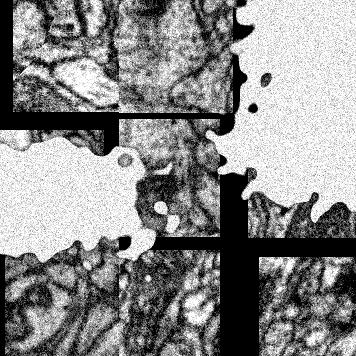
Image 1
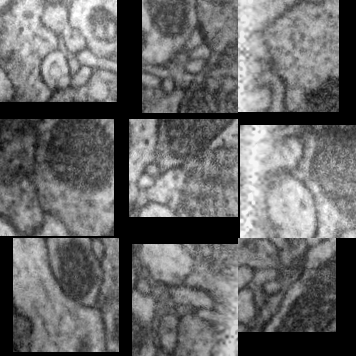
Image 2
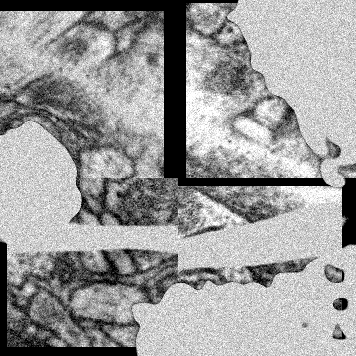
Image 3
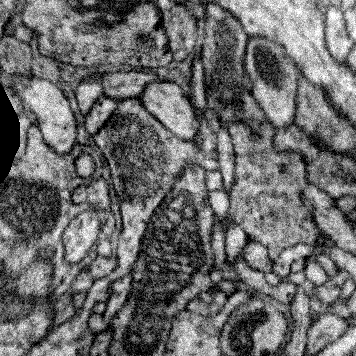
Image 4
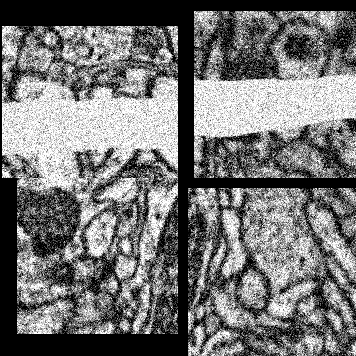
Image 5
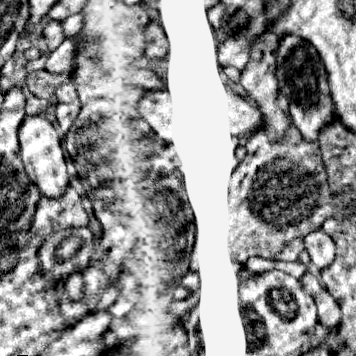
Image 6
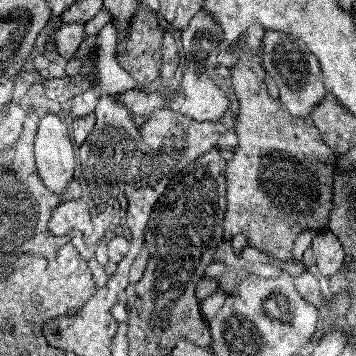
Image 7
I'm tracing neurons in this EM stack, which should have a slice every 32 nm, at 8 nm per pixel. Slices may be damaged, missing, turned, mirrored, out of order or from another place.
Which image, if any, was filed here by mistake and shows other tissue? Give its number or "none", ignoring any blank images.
none

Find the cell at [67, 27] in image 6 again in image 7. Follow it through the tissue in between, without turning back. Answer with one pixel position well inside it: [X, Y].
[92, 29]

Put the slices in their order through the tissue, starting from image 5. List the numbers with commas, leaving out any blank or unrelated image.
5, 4, 3, 1, 7, 2, 6

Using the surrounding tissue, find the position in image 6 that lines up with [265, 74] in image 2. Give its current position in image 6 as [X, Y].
[56, 282]

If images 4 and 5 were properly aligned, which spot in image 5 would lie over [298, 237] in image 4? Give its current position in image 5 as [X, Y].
[307, 269]

